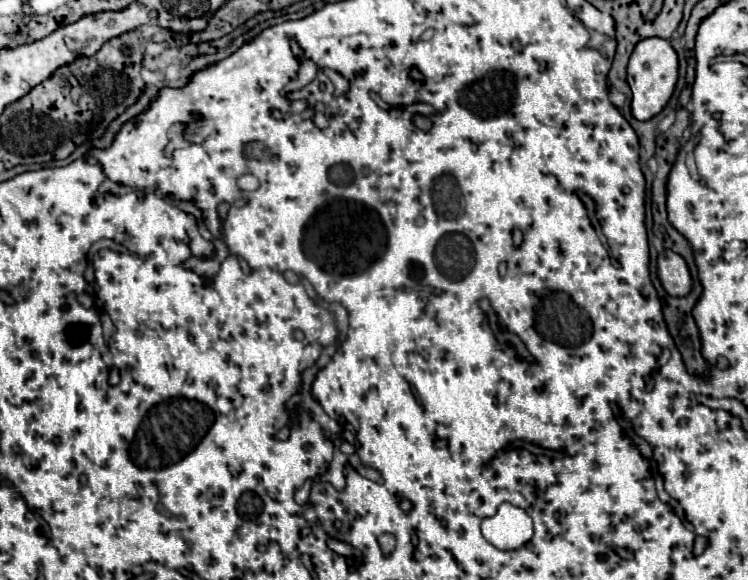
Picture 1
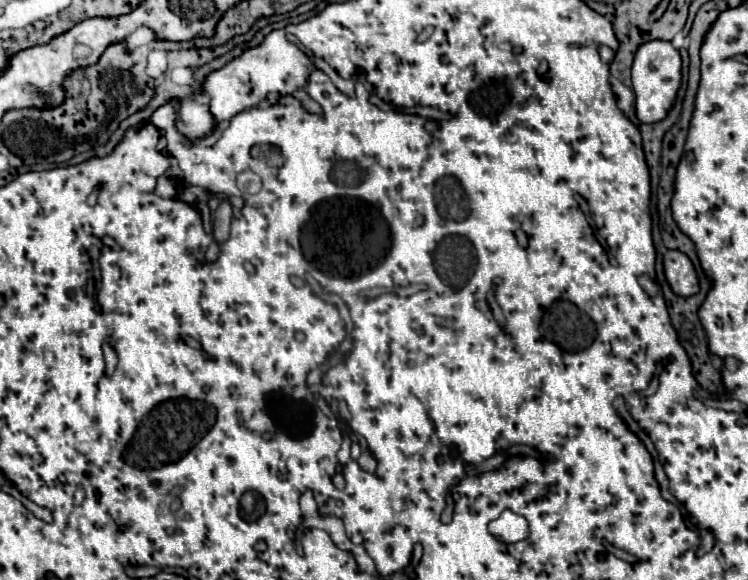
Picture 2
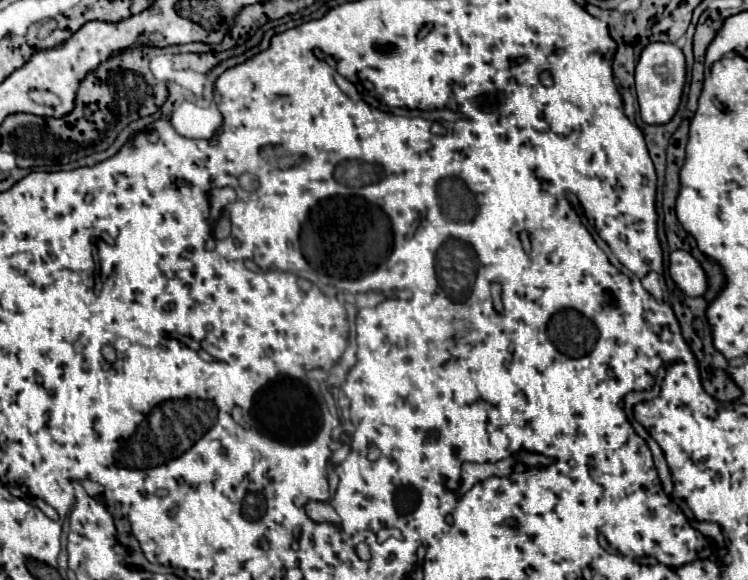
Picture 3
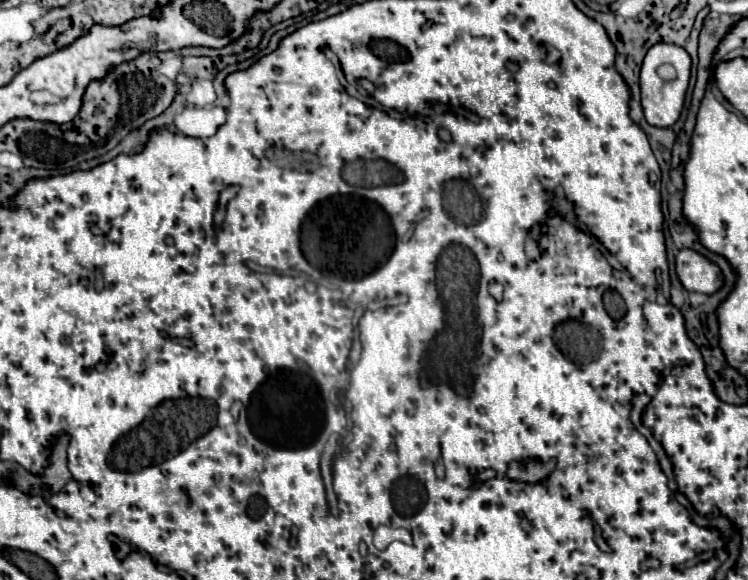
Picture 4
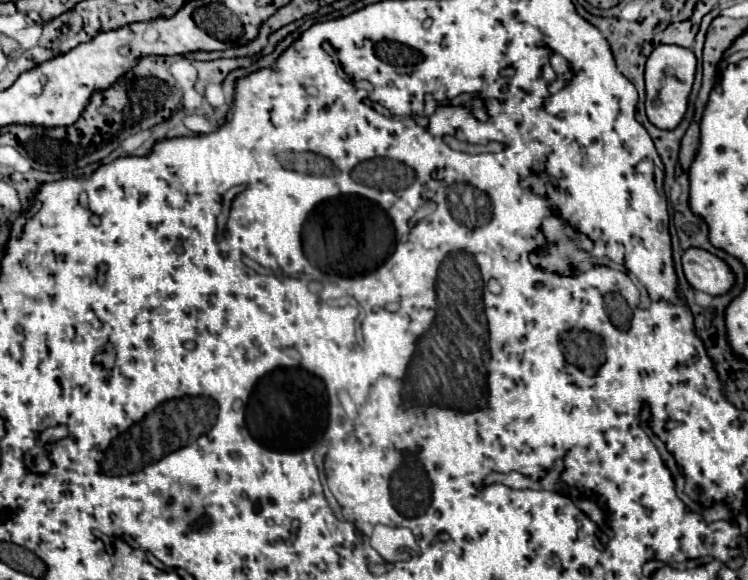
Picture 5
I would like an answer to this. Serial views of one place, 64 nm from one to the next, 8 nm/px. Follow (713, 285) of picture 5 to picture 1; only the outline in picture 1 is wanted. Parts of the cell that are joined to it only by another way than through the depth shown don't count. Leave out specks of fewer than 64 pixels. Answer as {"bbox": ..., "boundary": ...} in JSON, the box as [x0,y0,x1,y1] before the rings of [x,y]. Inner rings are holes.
{"bbox":[658,250,692,296],"boundary":[[[664,250],[658,256],[658,276],[670,296],[688,296],[688,292],[692,290],[692,276],[688,264],[680,254],[672,250]]]}

